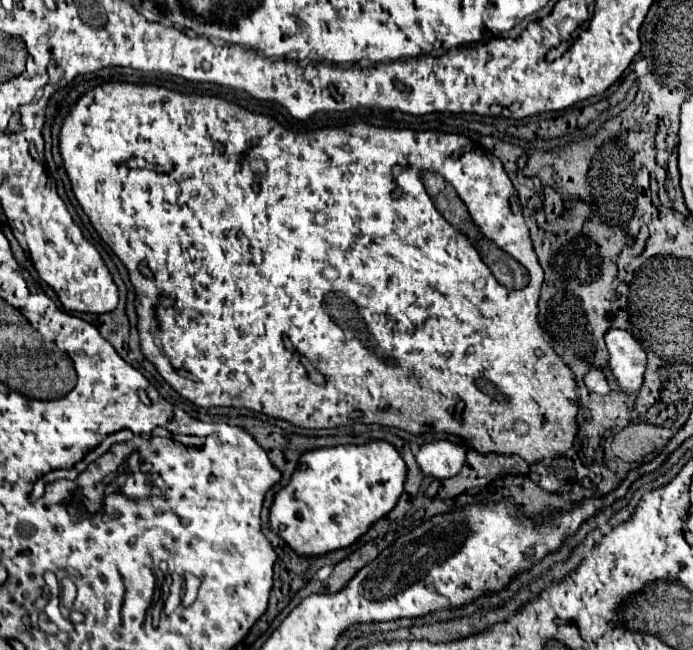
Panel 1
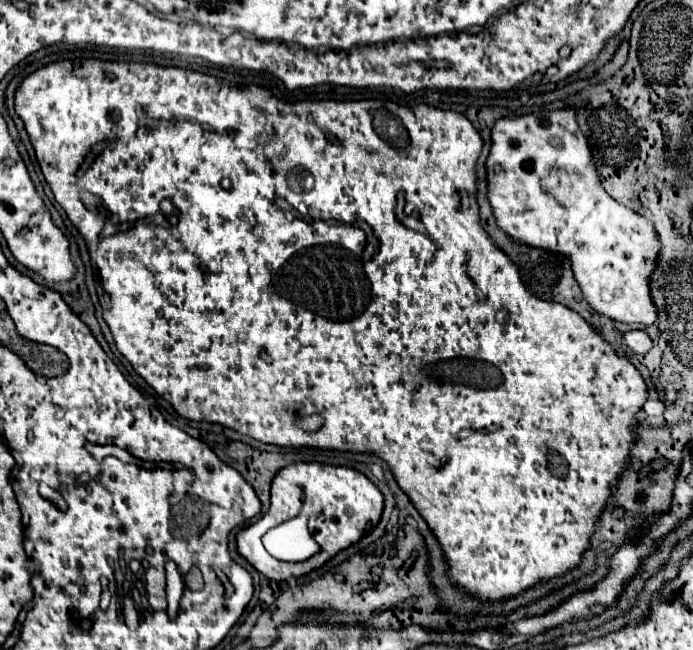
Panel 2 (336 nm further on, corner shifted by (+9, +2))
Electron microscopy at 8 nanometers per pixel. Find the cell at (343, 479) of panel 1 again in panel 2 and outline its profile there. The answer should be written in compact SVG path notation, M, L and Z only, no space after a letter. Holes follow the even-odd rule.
M295 462L279 470L277 476L273 478L271 508L263 518L255 522L255 526L247 526L237 534L237 550L243 558L247 558L249 564L253 564L263 576L271 580L281 582L291 576L297 578L323 566L337 552L345 550L347 546L355 544L365 534L369 534L381 520L383 504L385 500L379 488L365 474L349 466L331 466L321 462ZM299 514L305 514L309 518L309 530L321 550L303 562L283 562L273 558L265 550L261 538L267 534L267 530L275 528L279 522L291 520Z

